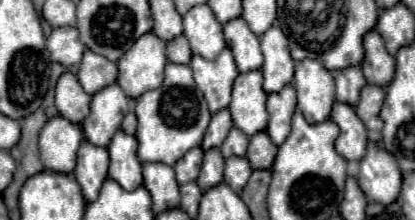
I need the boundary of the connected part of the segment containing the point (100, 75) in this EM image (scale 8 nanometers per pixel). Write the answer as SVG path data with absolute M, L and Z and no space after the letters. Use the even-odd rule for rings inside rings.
M85 49L77 79L83 85L83 89L89 95L93 95L95 91L99 91L99 87L107 87L107 83L115 83L115 79L117 79L115 63L103 55L97 55L97 53Z

